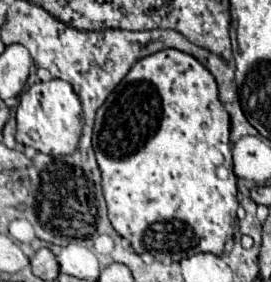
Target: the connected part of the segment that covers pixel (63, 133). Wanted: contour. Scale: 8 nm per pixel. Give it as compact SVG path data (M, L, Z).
M49 80L49 82L35 82L27 92L19 98L17 108L17 142L23 146L31 146L37 152L49 156L65 156L77 150L81 138L81 104L77 94L73 92L71 84L63 80Z

